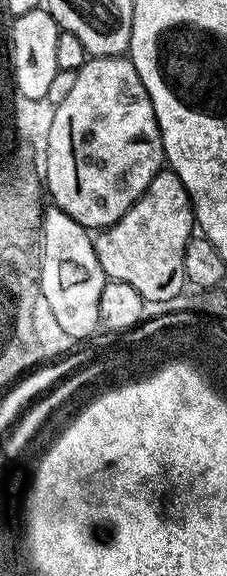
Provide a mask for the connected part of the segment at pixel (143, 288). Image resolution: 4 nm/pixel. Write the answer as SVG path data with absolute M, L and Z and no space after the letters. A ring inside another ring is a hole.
M163 168L154 176L151 184L147 184L140 200L114 226L108 226L94 237L93 247L106 279L131 284L131 288L135 288L135 292L139 292L139 296L143 296L146 302L169 304L172 298L180 299L186 289L183 252L187 252L187 244L194 234L193 201L189 199L187 188L183 188L183 180L179 180L174 170Z

